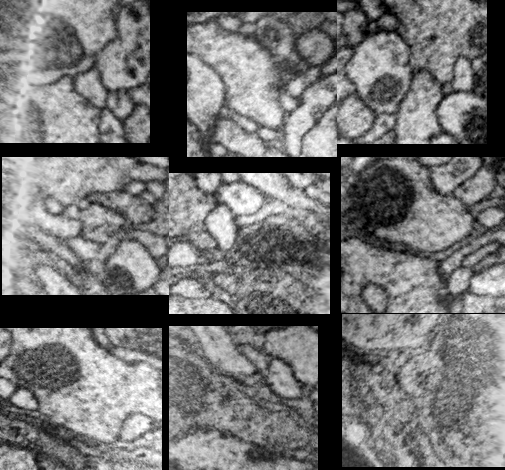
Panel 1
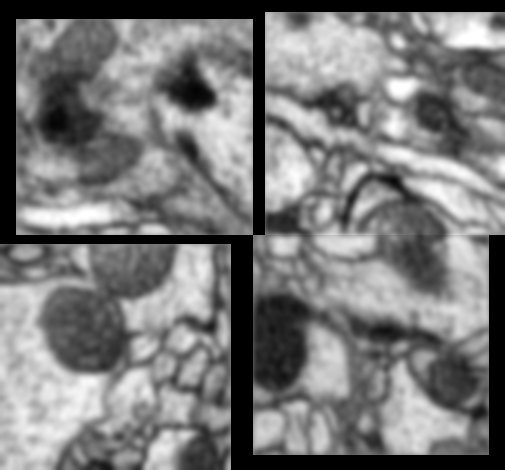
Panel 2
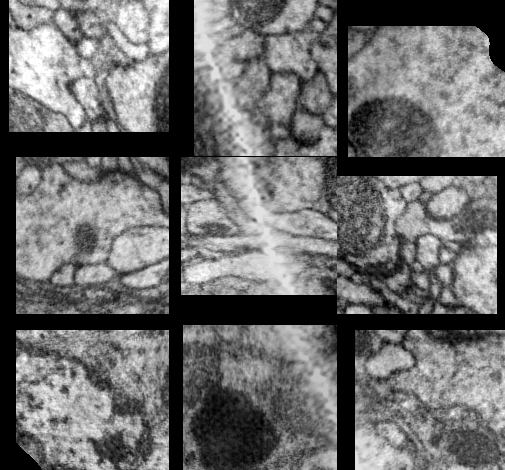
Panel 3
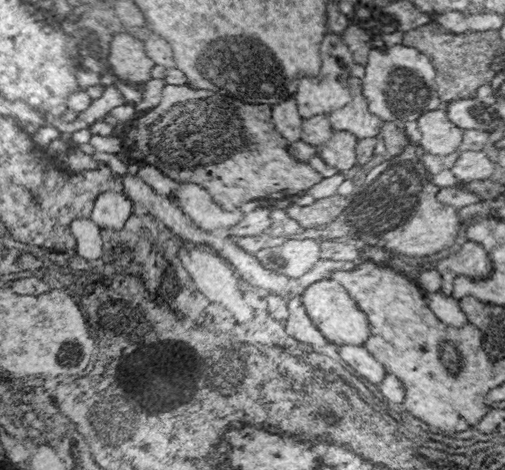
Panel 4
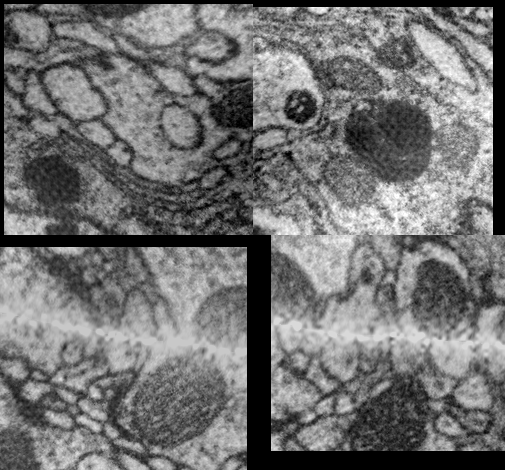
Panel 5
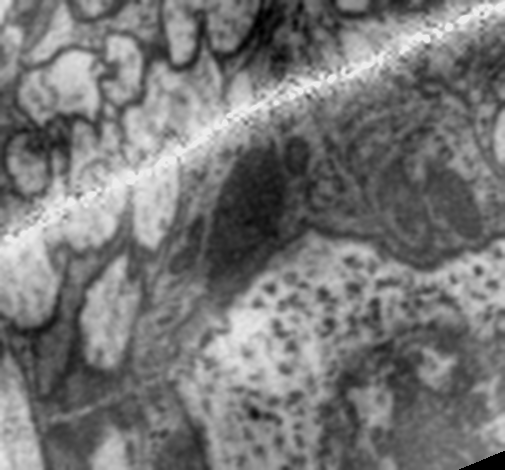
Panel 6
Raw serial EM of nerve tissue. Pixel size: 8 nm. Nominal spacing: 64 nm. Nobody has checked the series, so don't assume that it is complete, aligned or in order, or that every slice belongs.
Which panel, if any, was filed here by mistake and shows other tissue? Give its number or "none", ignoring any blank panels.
6

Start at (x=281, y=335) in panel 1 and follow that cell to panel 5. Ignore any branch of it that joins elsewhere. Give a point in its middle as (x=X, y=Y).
(x=75, y=99)

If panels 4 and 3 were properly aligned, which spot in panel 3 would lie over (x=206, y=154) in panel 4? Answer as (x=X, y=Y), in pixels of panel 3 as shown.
(x=335, y=190)

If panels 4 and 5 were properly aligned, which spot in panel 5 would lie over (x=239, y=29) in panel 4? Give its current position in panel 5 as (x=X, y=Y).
(x=238, y=277)

